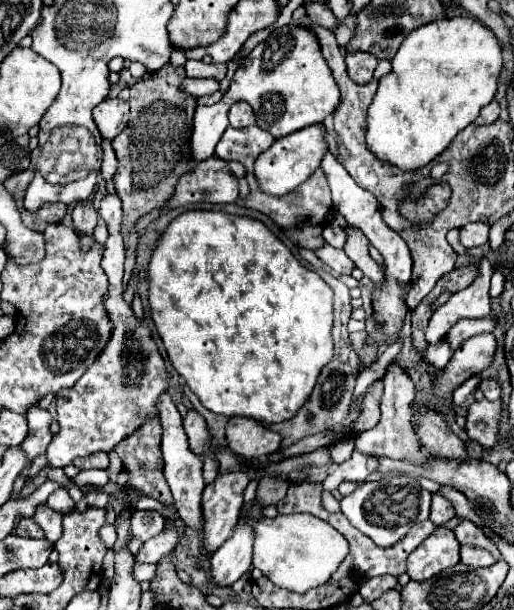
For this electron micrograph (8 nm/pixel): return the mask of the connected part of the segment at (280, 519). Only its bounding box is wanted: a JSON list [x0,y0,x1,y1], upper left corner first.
[253,513,349,593]

